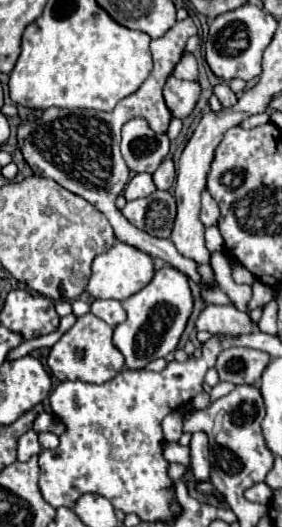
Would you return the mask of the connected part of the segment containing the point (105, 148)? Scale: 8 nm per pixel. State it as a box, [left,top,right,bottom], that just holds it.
[17,19,199,285]

